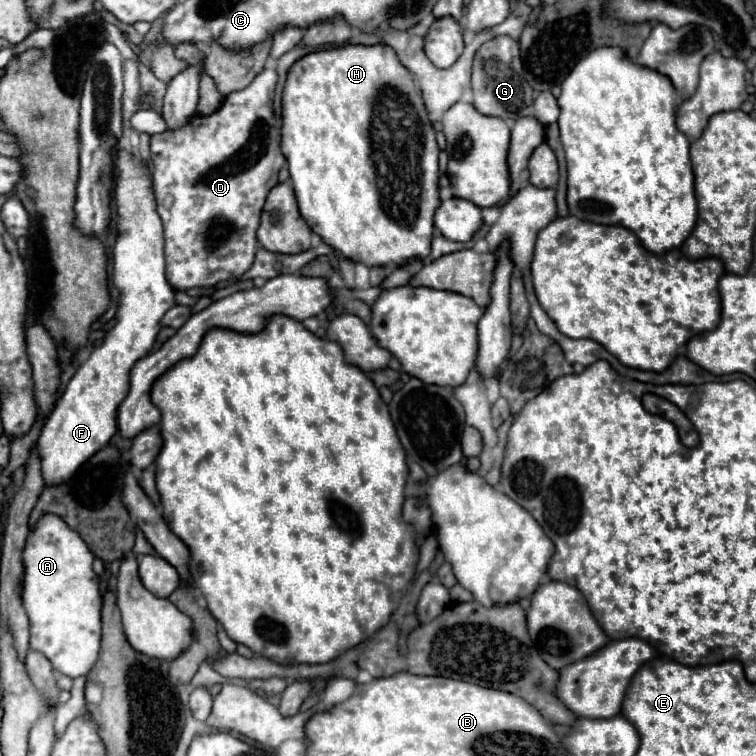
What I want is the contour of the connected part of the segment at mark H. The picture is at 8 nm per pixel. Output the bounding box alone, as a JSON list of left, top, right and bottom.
[280,44,440,266]

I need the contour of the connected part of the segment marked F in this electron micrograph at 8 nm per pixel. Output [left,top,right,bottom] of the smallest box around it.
[36,150,176,486]

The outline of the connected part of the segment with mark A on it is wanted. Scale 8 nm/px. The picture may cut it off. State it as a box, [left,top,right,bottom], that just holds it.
[22,514,102,678]

